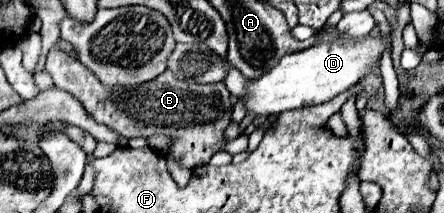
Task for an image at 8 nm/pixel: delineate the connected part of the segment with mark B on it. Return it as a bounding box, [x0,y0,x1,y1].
[46,48,248,168]

